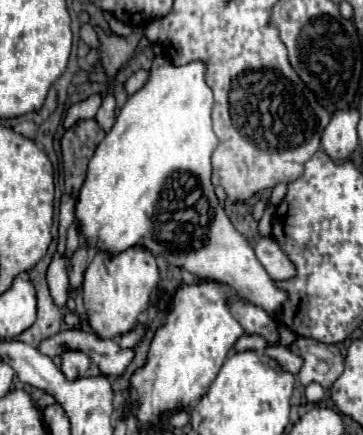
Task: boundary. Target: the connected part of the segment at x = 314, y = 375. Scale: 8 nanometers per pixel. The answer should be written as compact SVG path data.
M300 337L292 345L292 351L304 359L302 373L298 373L304 387L316 381L324 389L330 389L332 383L342 375L344 361L336 345L326 345L314 339Z

